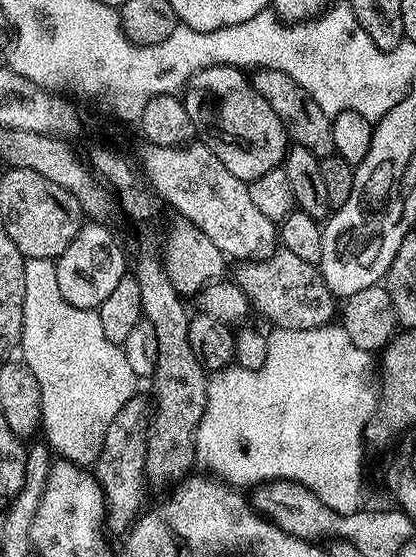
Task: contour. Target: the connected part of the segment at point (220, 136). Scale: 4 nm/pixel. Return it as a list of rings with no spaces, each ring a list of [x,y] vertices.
[[[227,64],[201,69],[189,79],[183,99],[200,143],[213,151],[235,178],[248,182],[267,174],[267,170],[282,167],[290,138],[275,110],[253,89],[242,69]]]

